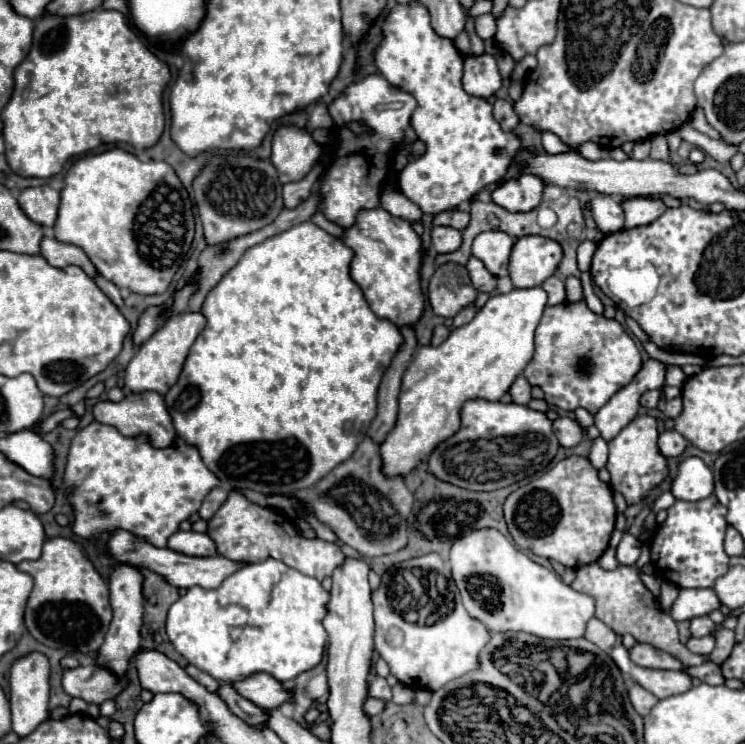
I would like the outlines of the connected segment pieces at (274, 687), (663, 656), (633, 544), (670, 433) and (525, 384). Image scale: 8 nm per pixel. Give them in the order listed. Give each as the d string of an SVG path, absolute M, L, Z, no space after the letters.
M257 673L249 679L233 683L237 691L263 709L277 709L283 703L293 703L293 691L269 673Z
M635 643L629 649L629 657L635 665L639 667L647 667L647 669L685 669L685 665L677 659L673 659L669 653L659 651L647 643Z
M625 533L621 543L617 545L617 561L621 565L635 565L641 555L641 541L631 533Z
M667 429L659 435L659 449L665 457L679 457L687 447L687 439L677 429Z
M519 375L519 377L513 381L509 393L511 393L511 397L513 397L515 403L527 405L529 399L531 399L531 385L529 385L529 381L527 381L523 375Z

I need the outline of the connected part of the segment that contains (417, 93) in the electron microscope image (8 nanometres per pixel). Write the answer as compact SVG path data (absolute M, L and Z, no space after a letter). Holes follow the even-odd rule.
M419 1L397 5L383 23L383 37L383 45L375 51L375 63L389 83L417 99L411 125L427 147L425 155L409 161L399 173L401 193L423 213L437 215L455 209L505 175L521 141L513 133L501 131L487 99L463 91L463 57L453 41L433 31L429 11ZM497 149L501 151L497 153Z

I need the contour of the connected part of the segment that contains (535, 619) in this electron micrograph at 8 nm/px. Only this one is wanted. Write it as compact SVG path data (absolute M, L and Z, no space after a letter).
M477 529L461 535L449 557L453 579L461 591L463 605L475 619L483 621L491 631L525 631L543 639L579 639L585 635L589 619L595 617L595 599L571 589L563 579L547 567L537 565L525 553L521 553L513 543L509 543L497 529Z

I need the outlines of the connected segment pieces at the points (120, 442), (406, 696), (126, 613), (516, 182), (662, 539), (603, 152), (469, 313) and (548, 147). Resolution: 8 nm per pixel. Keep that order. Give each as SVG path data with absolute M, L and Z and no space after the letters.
M97 421L79 429L73 437L63 473L63 489L67 491L75 517L71 531L81 539L89 539L103 555L109 555L107 541L115 531L129 531L137 539L155 547L167 547L167 539L179 531L183 521L199 511L203 497L217 485L219 479L205 467L197 447L187 445L181 437L175 437L169 447L157 449L147 435L123 437L115 427L101 425Z
M397 683L393 687L393 703L411 703L413 701L413 689L403 685L403 683Z
M117 563L111 567L109 573L109 589L111 589L111 609L113 609L113 621L109 625L109 631L105 635L105 643L101 647L101 655L97 657L97 663L103 667L109 667L117 675L125 675L129 667L131 655L141 645L141 625L143 625L143 571L129 563Z
M529 173L517 175L505 183L501 183L493 193L493 201L507 211L531 211L541 203L541 193L543 193L545 183Z
M709 495L701 501L677 501L665 519L663 525L657 527L651 543L651 563L655 567L655 575L663 581L669 581L677 587L713 587L715 579L725 575L729 569L729 557L723 551L723 539L727 529L727 511L721 503L717 503L715 495Z
M583 143L579 149L577 149L577 153L581 153L585 159L589 159L589 161L599 161L599 159L603 159L603 157L609 157L609 151L607 149L603 149L603 147L599 147L597 143Z
M467 305L463 311L457 313L457 317L453 319L453 325L455 325L455 327L461 327L461 325L469 323L469 321L473 319L475 313L477 313L477 307L475 307L475 305Z
M543 133L541 135L543 137L543 147L545 147L545 151L547 153L563 153L563 151L569 151L569 147L565 147L563 143L561 143L561 139L557 139L557 135L553 135L553 133Z

